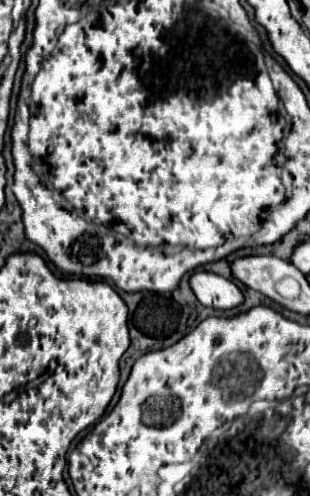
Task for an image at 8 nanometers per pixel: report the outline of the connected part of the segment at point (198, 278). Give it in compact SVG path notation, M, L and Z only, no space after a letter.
M199 270L191 276L191 288L203 306L215 310L233 310L245 300L243 292L233 280L205 270Z

